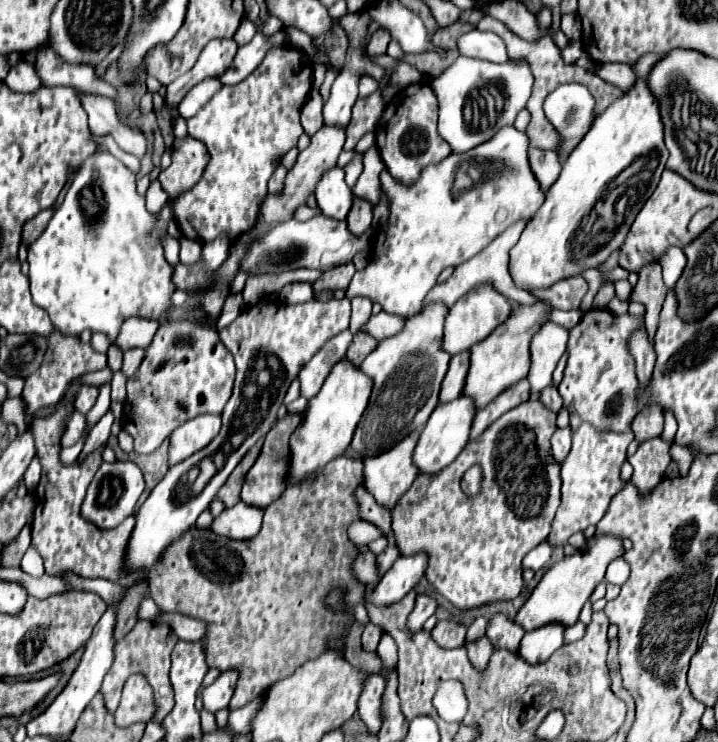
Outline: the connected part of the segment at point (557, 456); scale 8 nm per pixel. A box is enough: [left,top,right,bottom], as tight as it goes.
[552,427,572,463]

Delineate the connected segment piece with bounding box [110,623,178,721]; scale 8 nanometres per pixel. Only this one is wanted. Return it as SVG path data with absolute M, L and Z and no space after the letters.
M136 623L136 627L116 645L114 649L114 663L112 663L112 673L142 673L146 675L148 683L152 685L154 701L158 705L158 713L156 713L156 721L162 721L170 709L174 707L174 691L168 679L168 671L170 671L170 653L176 645L176 635L172 633L172 629L168 625L150 625L150 623Z

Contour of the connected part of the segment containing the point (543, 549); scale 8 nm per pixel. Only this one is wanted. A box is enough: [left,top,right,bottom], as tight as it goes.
[524,541,552,571]

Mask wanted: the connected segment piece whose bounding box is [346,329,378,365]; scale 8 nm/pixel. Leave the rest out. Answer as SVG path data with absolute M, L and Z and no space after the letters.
M360 329L360 331L354 335L354 341L352 341L346 357L352 359L352 363L360 365L376 347L378 347L378 339L374 339L370 333L366 333L366 331Z

